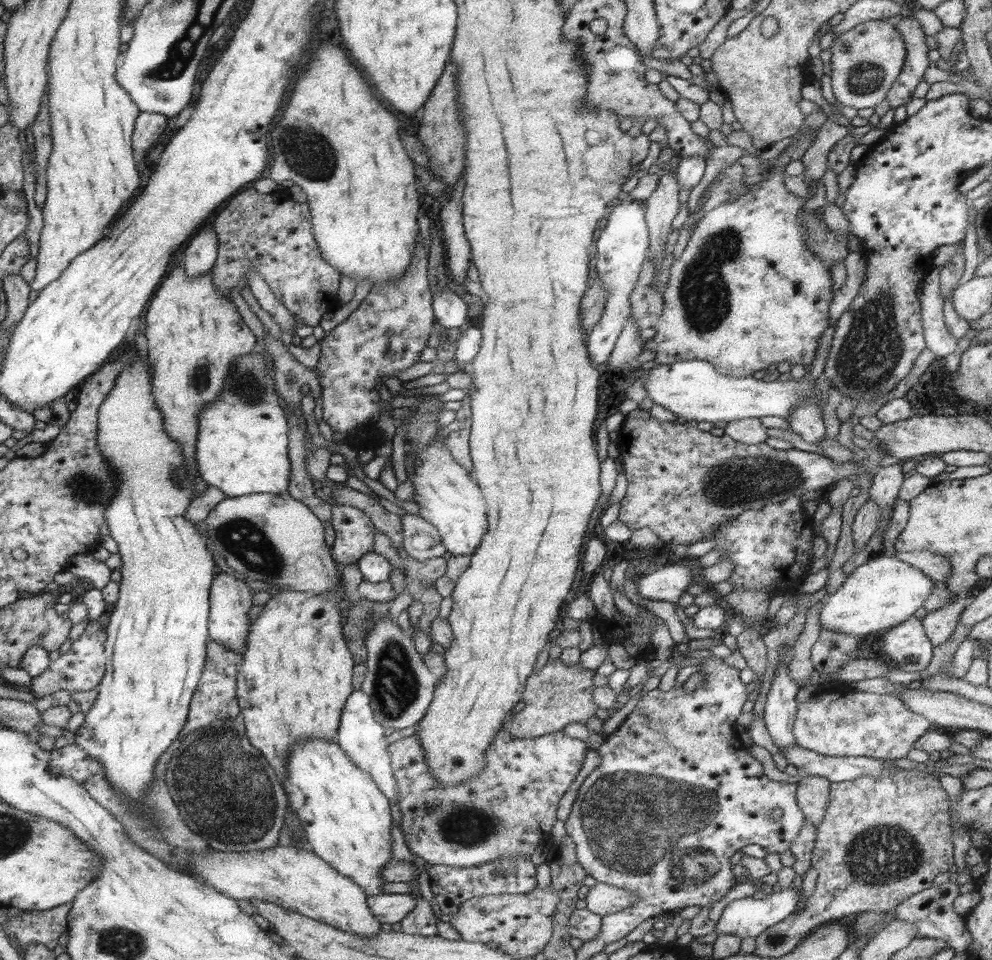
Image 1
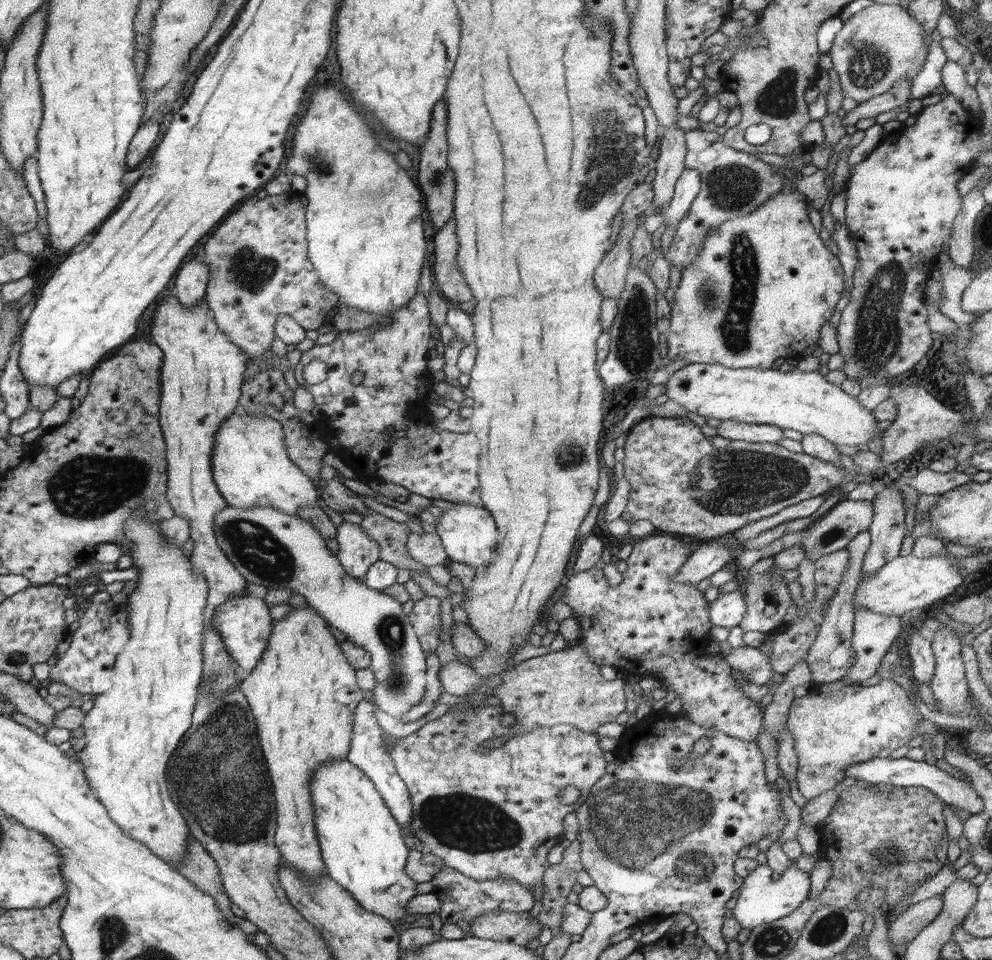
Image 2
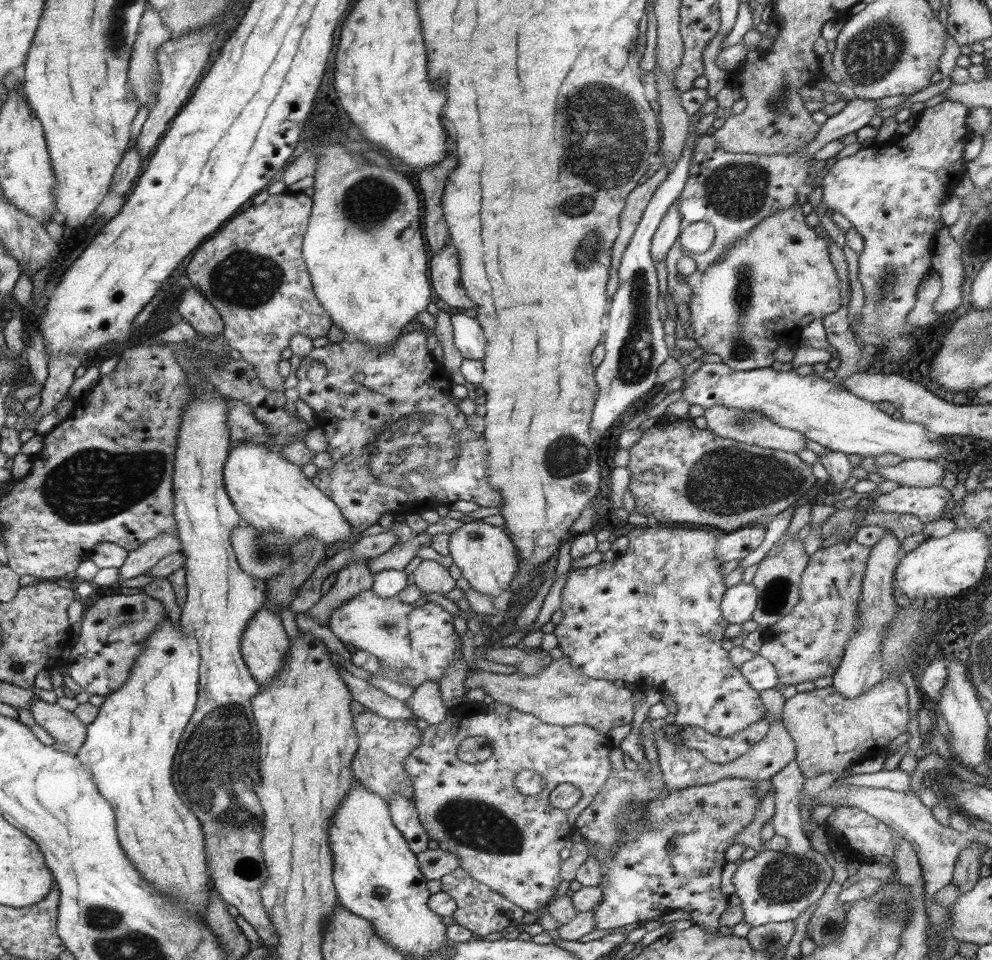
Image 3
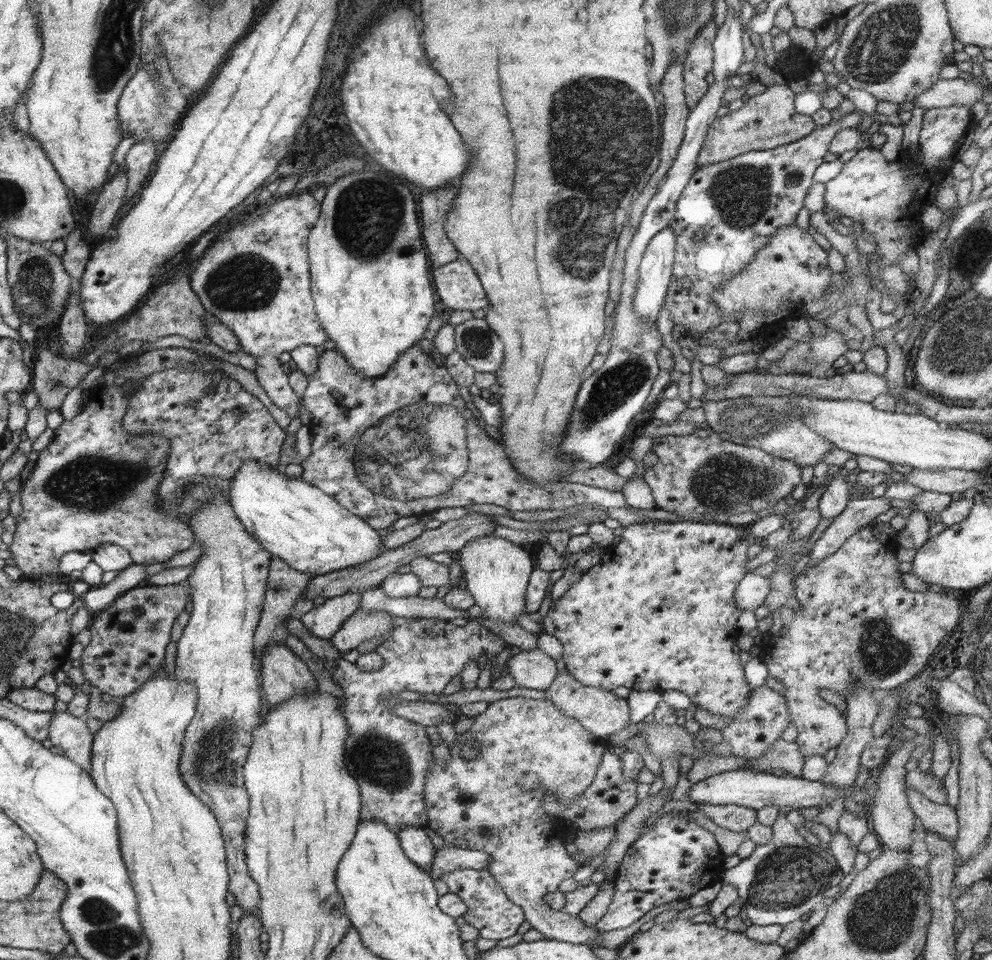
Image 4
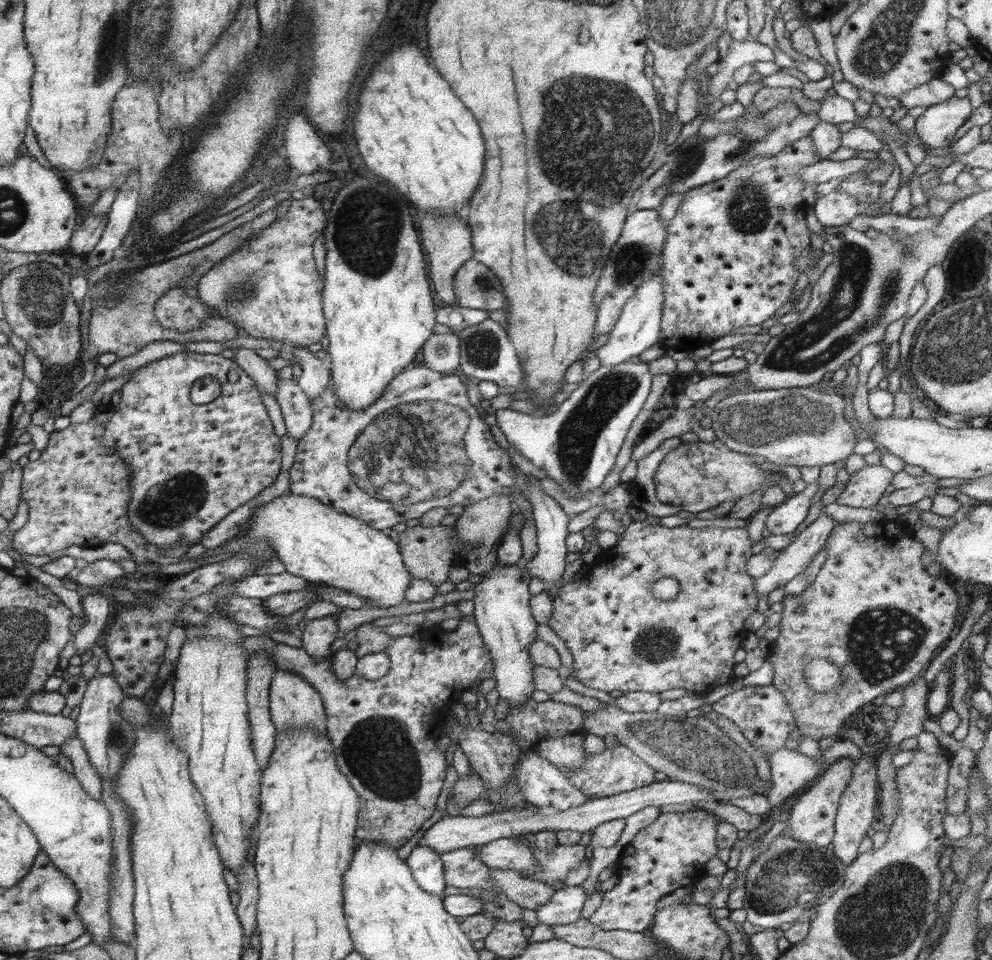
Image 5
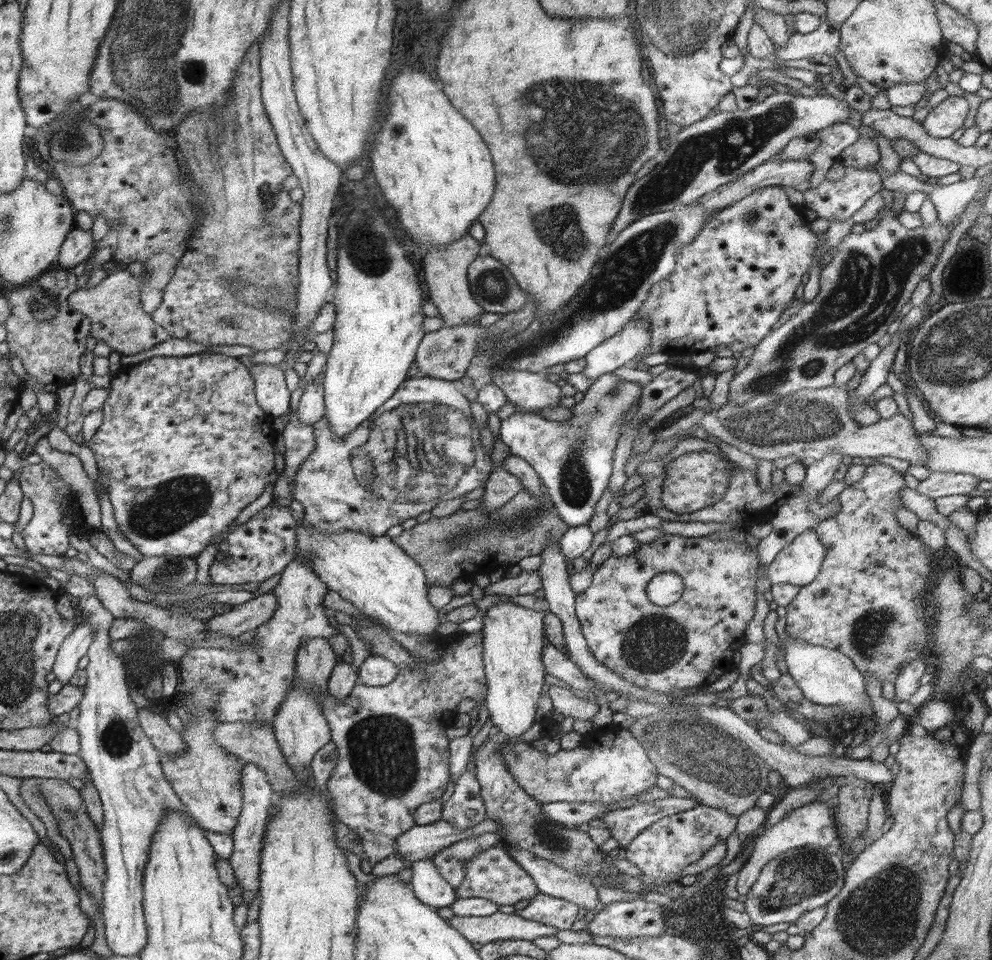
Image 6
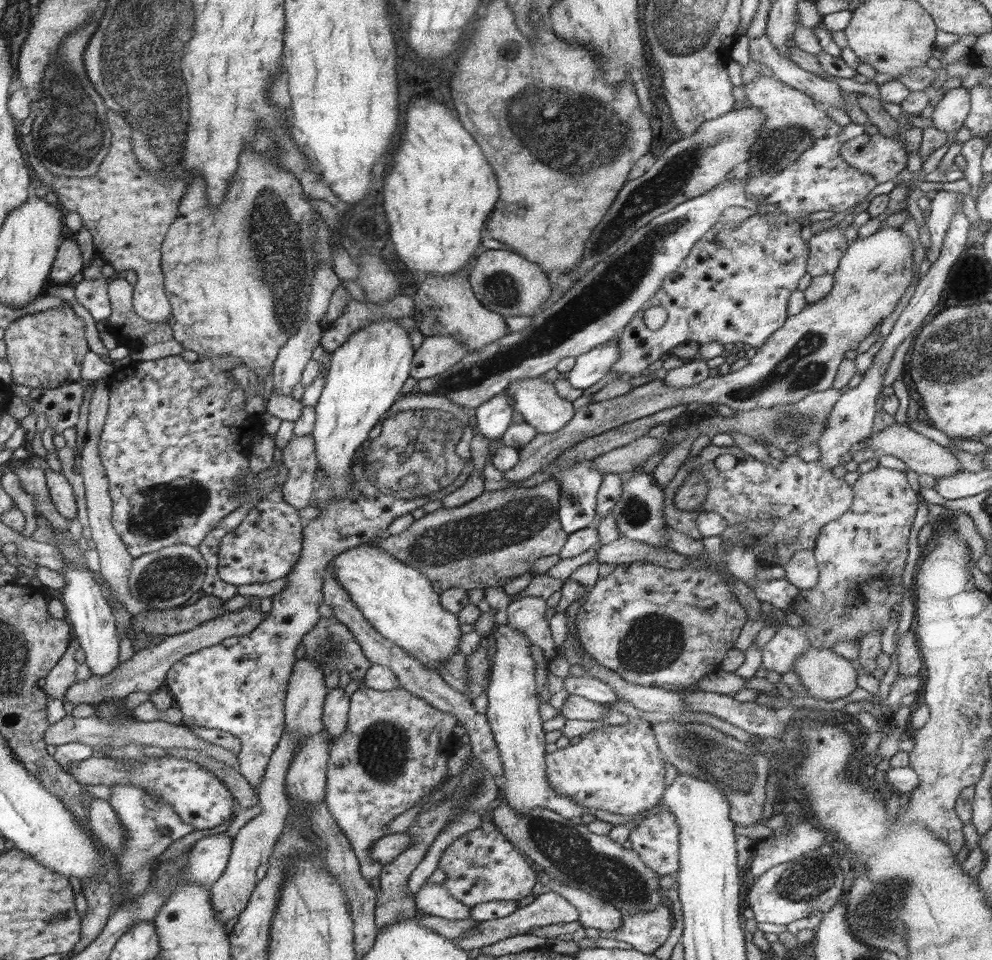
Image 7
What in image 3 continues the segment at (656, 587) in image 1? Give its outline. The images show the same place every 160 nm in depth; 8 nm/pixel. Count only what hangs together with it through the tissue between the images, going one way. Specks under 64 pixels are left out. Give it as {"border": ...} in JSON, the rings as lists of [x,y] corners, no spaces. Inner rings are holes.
{"border":[[[762,522],[729,533],[720,533],[715,546],[715,556],[721,562],[743,559],[762,544],[766,530],[766,522]]]}

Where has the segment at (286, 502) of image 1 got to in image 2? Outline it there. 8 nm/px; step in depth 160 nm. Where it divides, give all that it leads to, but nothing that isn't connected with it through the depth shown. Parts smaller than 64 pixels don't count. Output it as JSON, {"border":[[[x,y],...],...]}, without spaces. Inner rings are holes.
{"border":[[[228,505],[218,514],[218,516],[216,516],[216,535],[217,543],[221,545],[221,549],[226,553],[226,556],[233,561],[233,564],[241,571],[241,575],[245,576],[246,580],[253,582],[254,584],[266,586],[268,589],[292,588],[295,594],[302,594],[310,607],[316,609],[331,625],[334,625],[334,628],[340,632],[341,637],[346,640],[352,640],[354,644],[362,646],[362,648],[366,649],[371,654],[372,672],[374,673],[374,678],[376,679],[375,687],[371,691],[373,692],[373,702],[375,702],[378,709],[383,710],[386,714],[390,714],[392,716],[400,716],[422,702],[422,699],[426,696],[427,656],[425,649],[422,648],[420,638],[418,637],[416,629],[414,629],[412,621],[402,609],[401,601],[394,600],[393,596],[383,593],[382,591],[370,588],[369,585],[362,580],[346,573],[341,561],[338,560],[337,555],[333,554],[330,549],[328,549],[322,532],[318,530],[314,523],[303,519],[301,516],[289,515],[284,512],[280,512],[280,510],[274,510],[274,508],[248,508],[248,510],[238,510],[238,508],[232,508],[232,506]]]}

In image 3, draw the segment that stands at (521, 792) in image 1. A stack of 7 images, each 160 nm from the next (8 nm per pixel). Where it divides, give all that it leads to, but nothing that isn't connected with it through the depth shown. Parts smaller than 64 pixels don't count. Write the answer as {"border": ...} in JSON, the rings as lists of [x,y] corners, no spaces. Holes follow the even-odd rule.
{"border":[[[493,701],[492,703],[487,704],[484,712],[472,714],[471,716],[454,716],[454,714],[450,713],[450,716],[447,716],[445,721],[442,721],[441,723],[423,725],[421,743],[405,758],[404,765],[405,771],[409,773],[413,780],[413,801],[415,802],[415,809],[417,810],[422,826],[426,829],[428,837],[430,837],[430,841],[436,841],[440,849],[450,852],[452,855],[456,855],[456,857],[460,859],[459,868],[470,873],[470,877],[473,877],[474,880],[480,881],[482,884],[488,886],[488,888],[493,889],[494,892],[501,893],[502,896],[508,897],[513,904],[525,909],[526,912],[537,912],[539,921],[545,913],[544,907],[557,892],[558,886],[562,882],[562,879],[560,879],[560,863],[563,861],[560,859],[560,851],[566,848],[566,842],[571,840],[571,830],[578,815],[592,804],[594,797],[599,793],[602,785],[607,782],[612,770],[610,751],[614,747],[615,745],[610,737],[600,734],[591,726],[586,726],[585,724],[572,724],[570,726],[546,724],[546,722],[542,722],[533,714],[526,714],[507,704]],[[480,735],[485,736],[494,743],[492,756],[490,756],[488,760],[479,762],[478,764],[463,763],[460,761],[457,757],[457,750],[461,741],[468,736]],[[526,769],[534,770],[534,772],[538,773],[546,780],[542,792],[532,796],[526,796],[516,789],[516,786],[514,785],[516,774]],[[564,782],[574,784],[574,786],[578,787],[583,792],[582,802],[578,802],[577,805],[565,810],[555,808],[548,800],[550,792],[552,792],[558,784],[564,784]]]}

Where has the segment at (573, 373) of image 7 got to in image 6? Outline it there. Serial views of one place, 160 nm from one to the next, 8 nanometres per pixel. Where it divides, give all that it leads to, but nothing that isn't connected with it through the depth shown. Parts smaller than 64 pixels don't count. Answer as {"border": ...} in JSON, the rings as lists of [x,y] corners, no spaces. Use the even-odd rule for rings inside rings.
{"border":[[[636,312],[619,333],[588,352],[584,358],[586,366],[582,374],[592,383],[600,376],[614,373],[622,366],[629,366],[645,352],[650,341],[650,325]]]}

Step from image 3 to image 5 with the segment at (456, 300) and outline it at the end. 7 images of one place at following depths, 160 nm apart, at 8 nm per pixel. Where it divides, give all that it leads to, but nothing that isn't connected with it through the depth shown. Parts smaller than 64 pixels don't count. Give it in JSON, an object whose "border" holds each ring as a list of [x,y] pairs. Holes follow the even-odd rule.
{"border":[[[467,260],[456,272],[453,280],[457,304],[474,310],[500,310],[506,308],[501,280],[485,264]]]}

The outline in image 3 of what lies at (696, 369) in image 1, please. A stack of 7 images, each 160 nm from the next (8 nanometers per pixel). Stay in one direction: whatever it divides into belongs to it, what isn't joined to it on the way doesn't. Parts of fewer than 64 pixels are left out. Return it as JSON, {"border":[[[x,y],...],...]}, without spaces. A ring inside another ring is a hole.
{"border":[[[719,363],[704,364],[691,375],[688,378],[684,377],[684,384],[681,388],[682,399],[688,404],[701,406],[705,410],[714,406],[722,406],[728,409],[740,409],[744,412],[758,411],[768,417],[772,423],[802,433],[804,437],[823,447],[842,454],[876,458],[876,456],[890,453],[906,459],[922,458],[932,461],[944,454],[950,454],[954,447],[957,452],[960,452],[958,440],[950,439],[948,444],[953,443],[954,446],[947,447],[944,442],[941,444],[937,439],[931,438],[924,424],[894,420],[892,416],[880,411],[874,403],[854,396],[852,392],[837,386],[836,380],[827,380],[819,377],[817,373],[812,376],[800,376],[795,368],[790,372],[777,372],[772,367],[736,371],[726,364]]]}

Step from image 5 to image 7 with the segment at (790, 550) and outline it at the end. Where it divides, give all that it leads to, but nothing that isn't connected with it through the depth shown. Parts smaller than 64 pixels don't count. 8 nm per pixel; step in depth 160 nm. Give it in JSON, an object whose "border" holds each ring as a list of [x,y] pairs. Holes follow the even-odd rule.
{"border":[[[799,550],[781,566],[786,573],[785,579],[801,590],[810,590],[819,579],[819,568],[815,559],[815,550]]]}

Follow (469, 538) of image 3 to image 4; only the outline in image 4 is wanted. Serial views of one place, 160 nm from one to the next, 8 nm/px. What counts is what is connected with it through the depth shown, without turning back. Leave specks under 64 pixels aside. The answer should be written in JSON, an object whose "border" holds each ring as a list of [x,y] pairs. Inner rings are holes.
{"border":[[[494,533],[470,540],[458,553],[463,570],[462,577],[466,583],[465,588],[474,597],[475,604],[480,606],[482,615],[495,621],[517,624],[514,617],[526,613],[525,592],[531,572],[535,569],[532,556],[529,556],[519,544],[496,536]]]}

